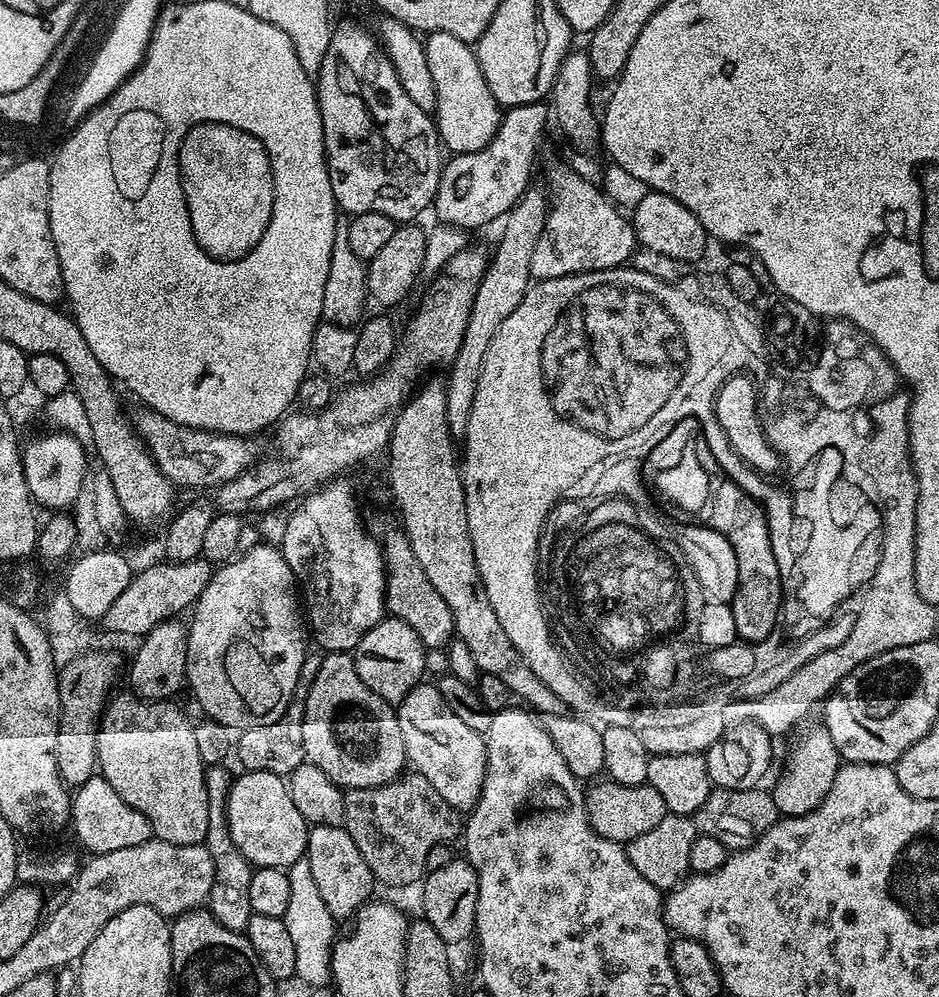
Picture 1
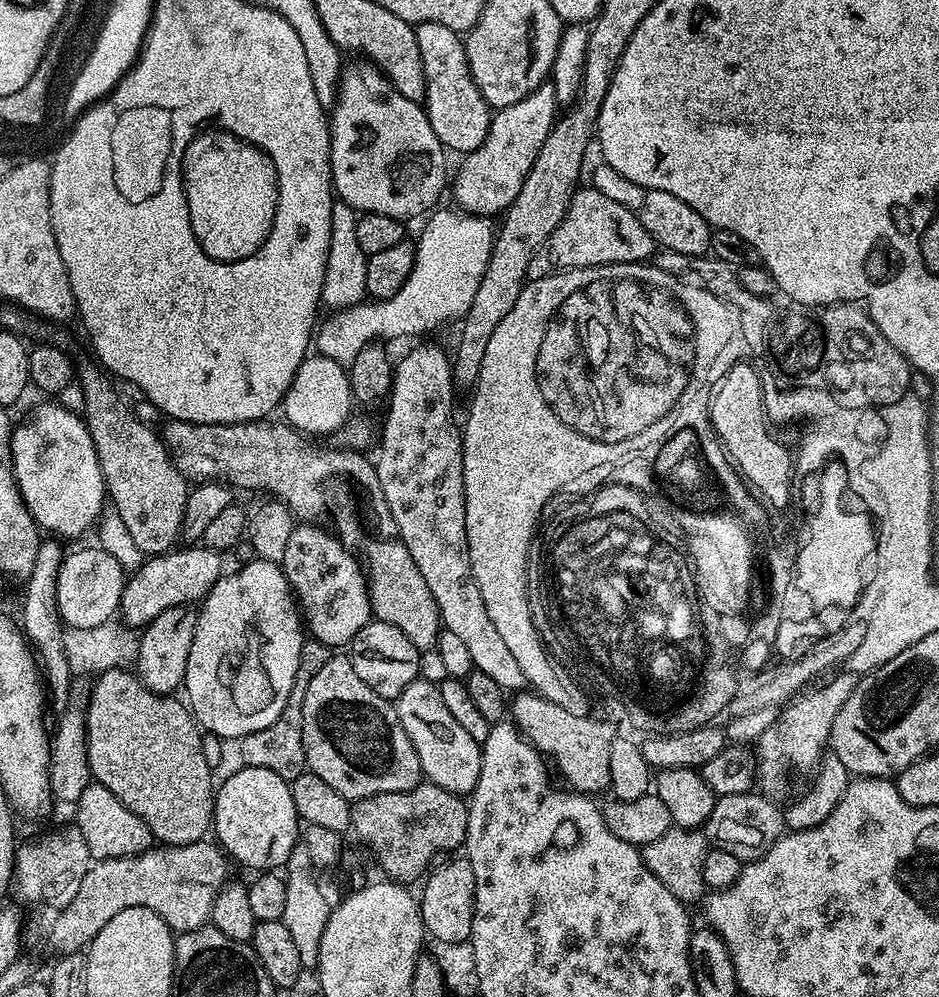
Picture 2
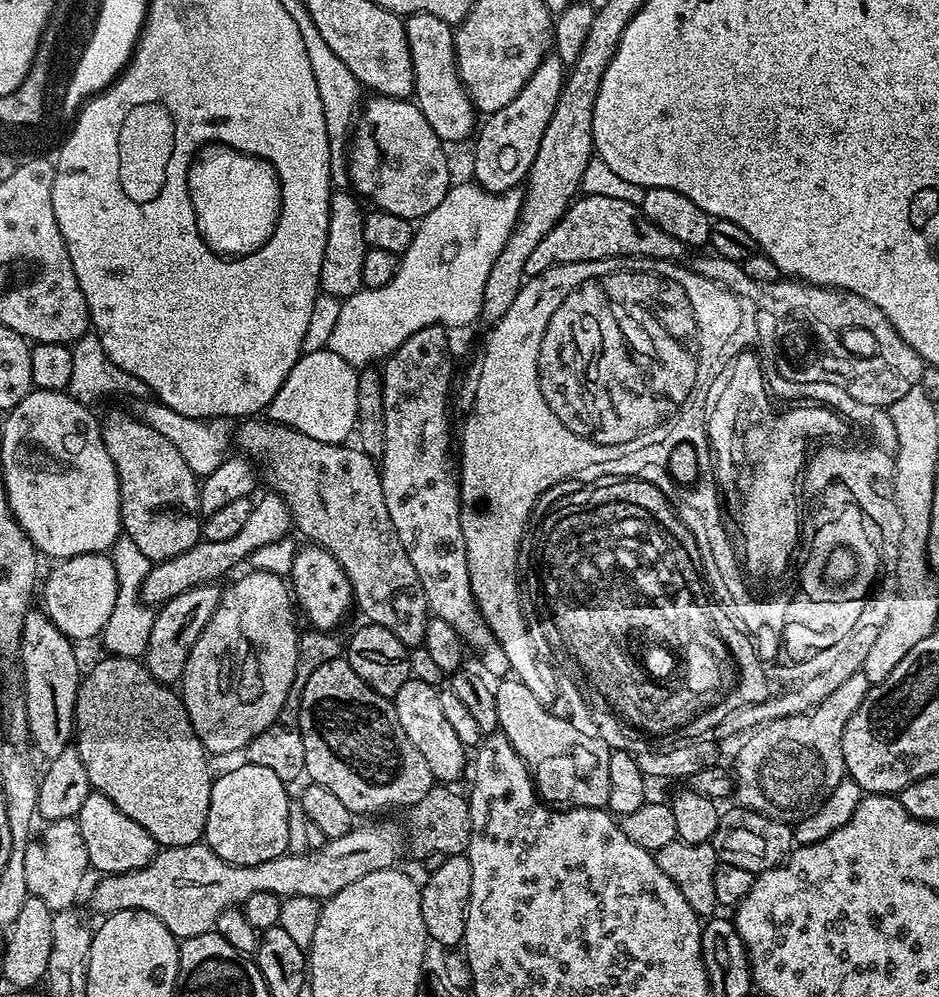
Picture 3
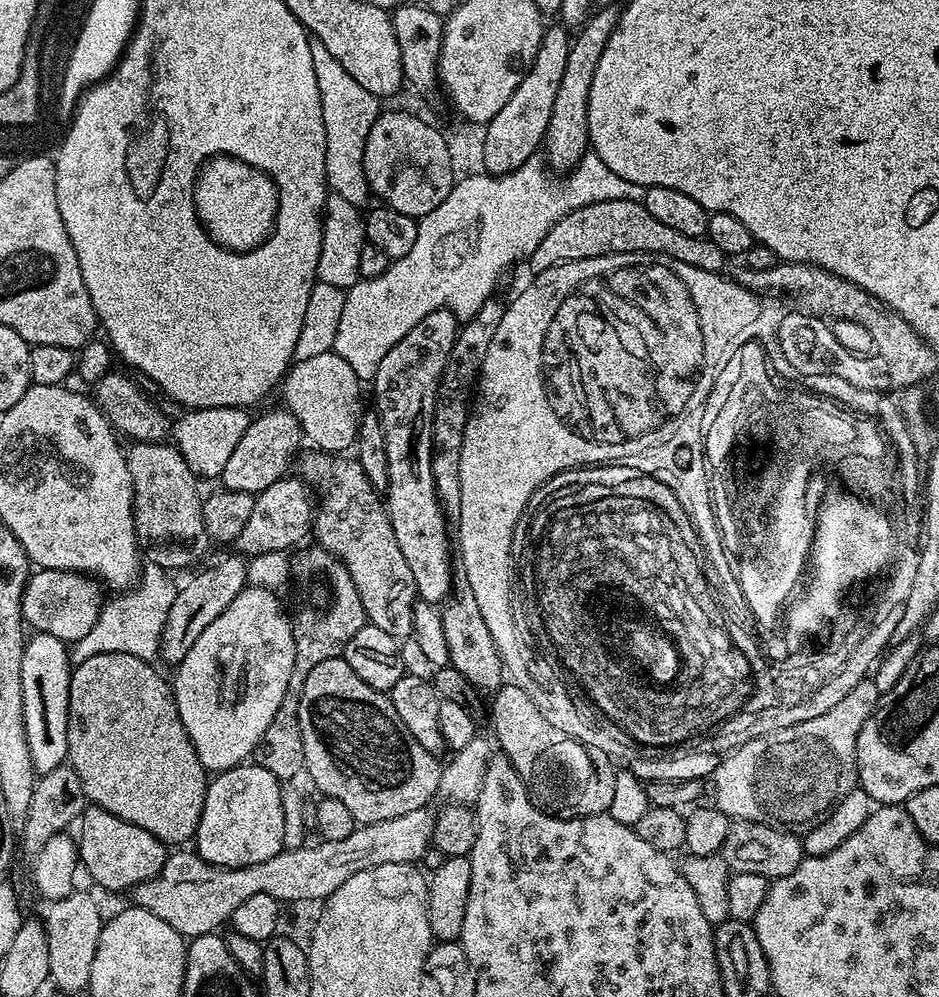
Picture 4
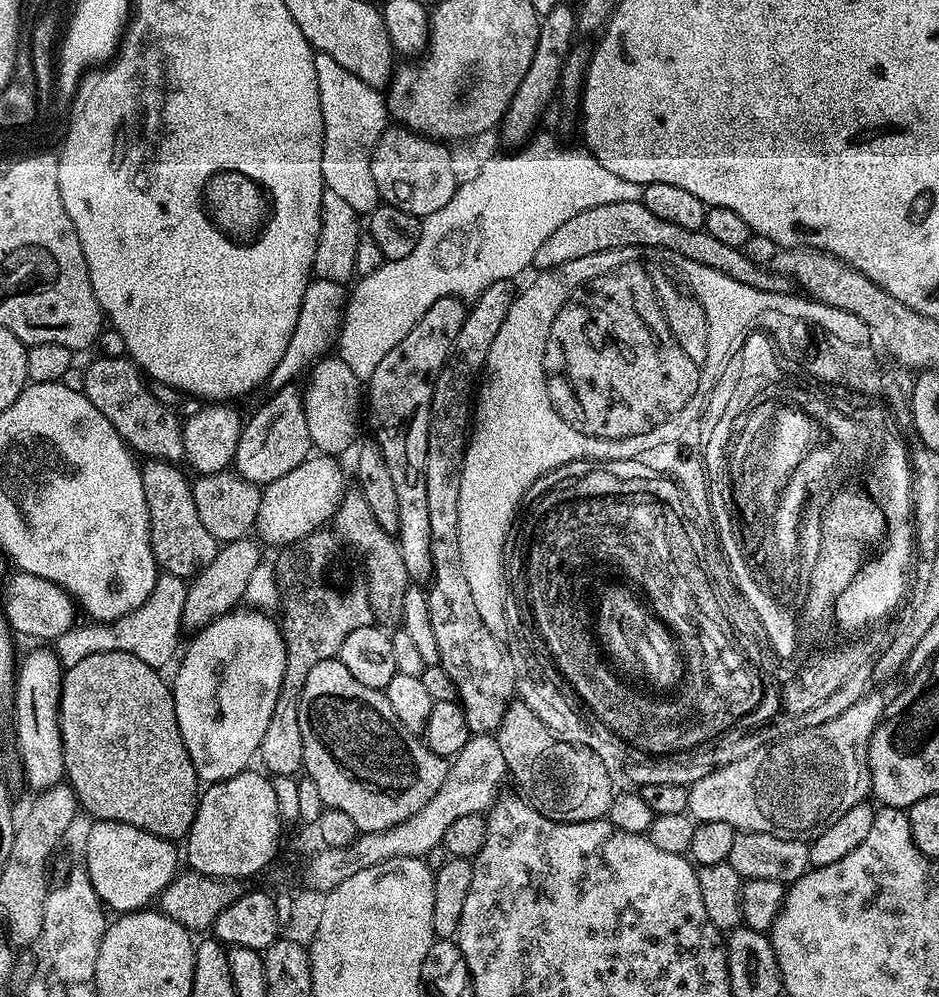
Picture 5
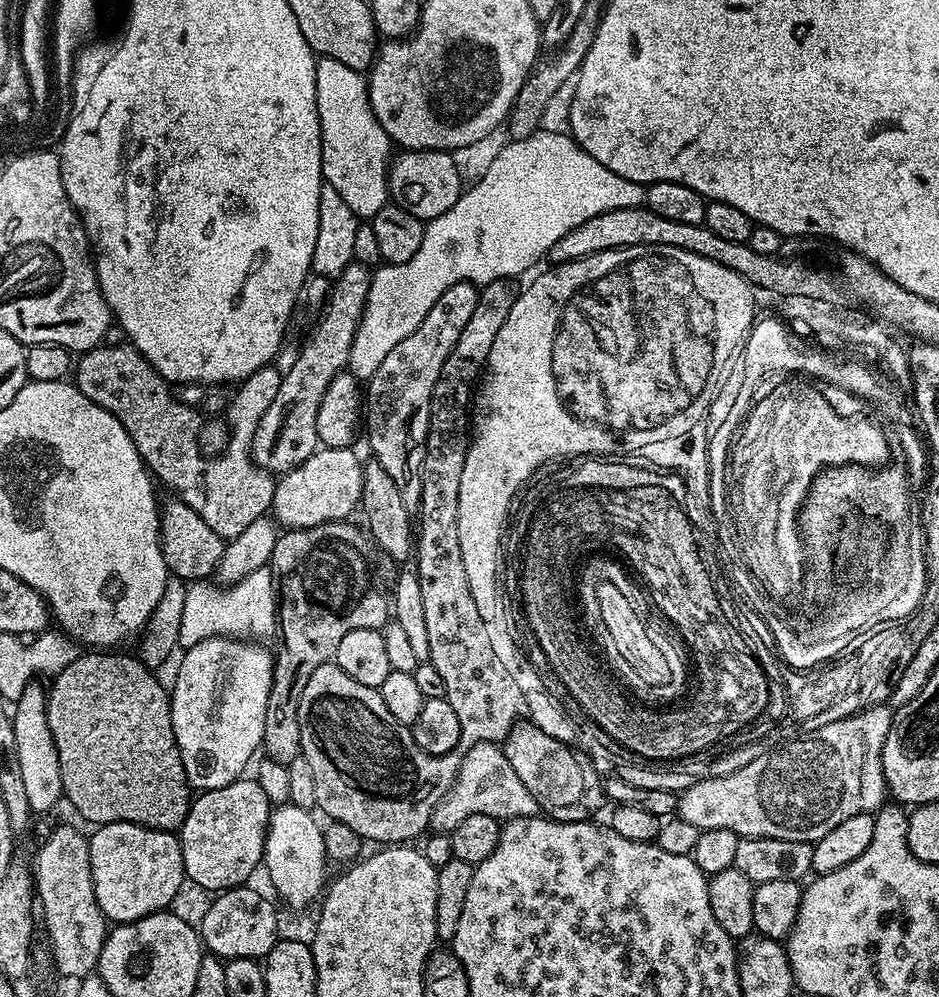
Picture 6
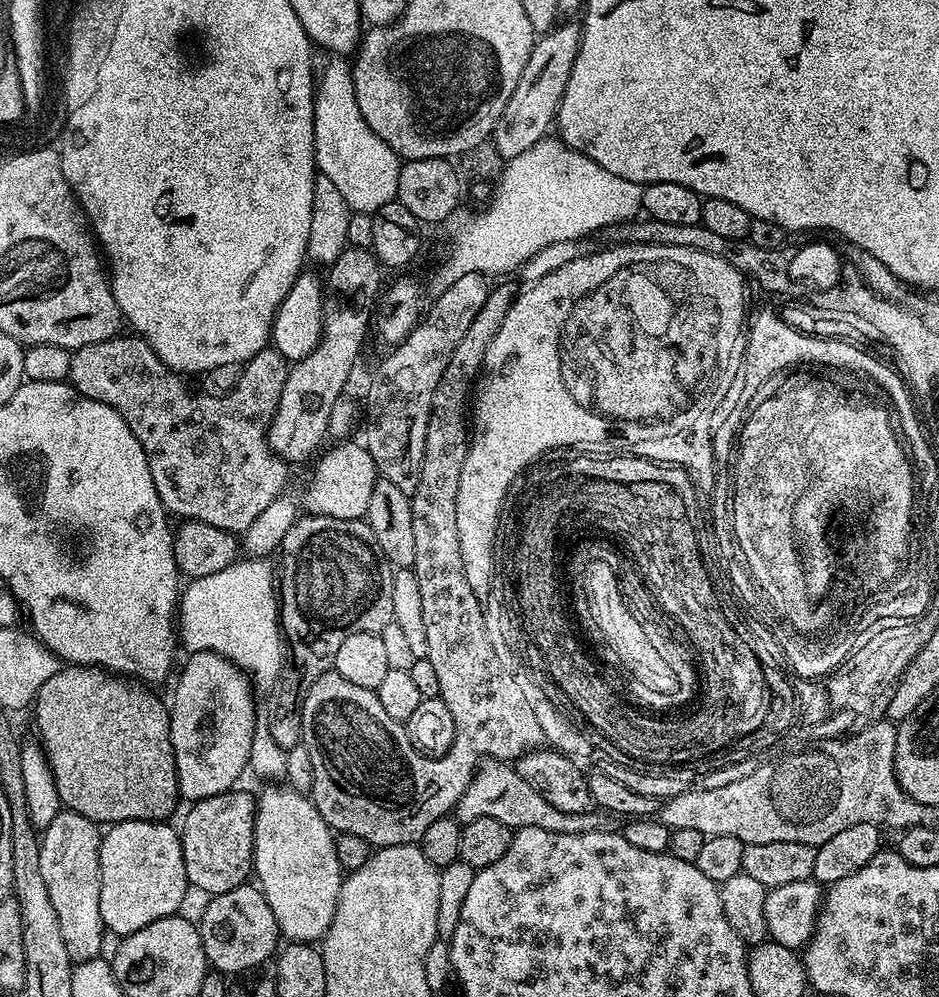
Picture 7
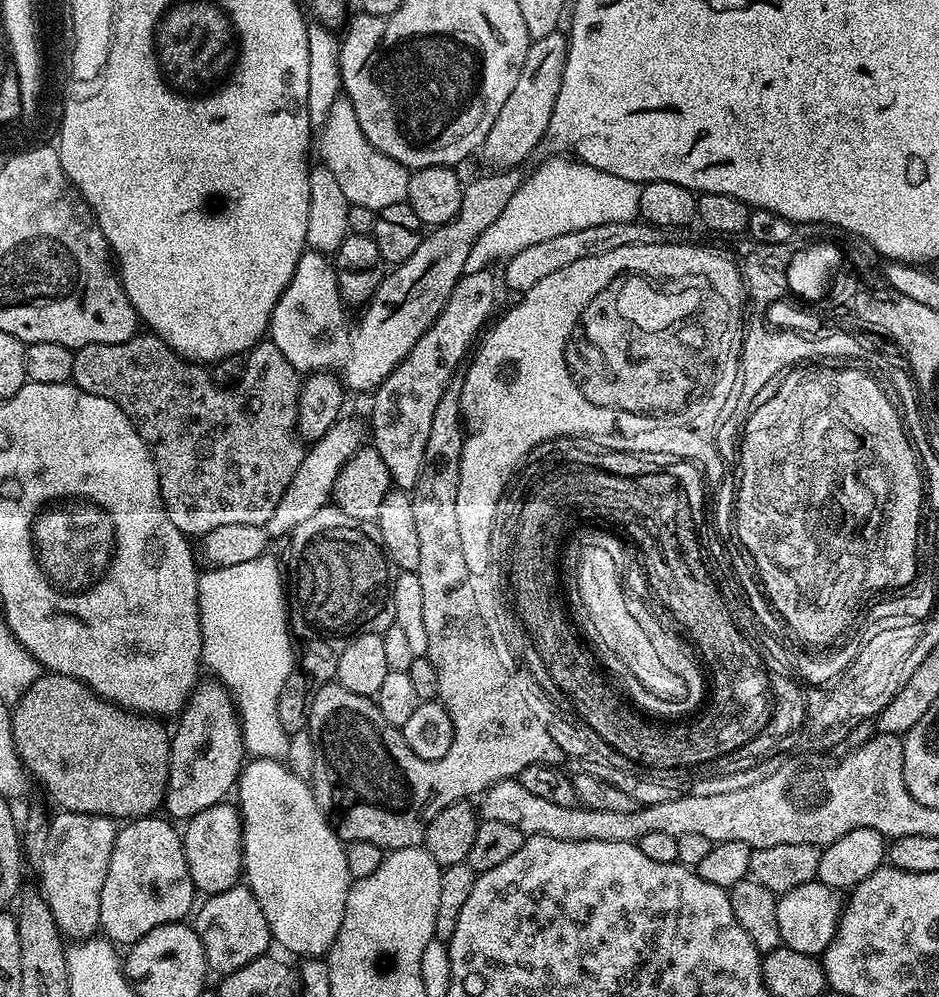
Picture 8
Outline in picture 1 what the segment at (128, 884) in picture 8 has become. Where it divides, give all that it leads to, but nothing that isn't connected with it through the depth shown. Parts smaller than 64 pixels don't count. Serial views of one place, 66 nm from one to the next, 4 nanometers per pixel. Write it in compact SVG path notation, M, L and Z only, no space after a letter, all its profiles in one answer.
M91 776L71 793L71 798L70 828L76 831L81 846L88 854L110 854L110 850L126 850L126 846L138 846L153 839L150 822L142 813L134 810L134 806L126 806L104 776Z

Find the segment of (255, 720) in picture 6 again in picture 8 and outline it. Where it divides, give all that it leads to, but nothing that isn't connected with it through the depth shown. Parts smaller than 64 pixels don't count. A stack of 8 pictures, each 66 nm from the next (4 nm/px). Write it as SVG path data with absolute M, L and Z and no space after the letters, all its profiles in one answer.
M215 679L197 683L176 722L176 732L174 728L170 736L170 774L162 808L173 821L186 822L210 806L225 803L227 796L224 795L227 792L229 795L240 779L246 753L232 696Z

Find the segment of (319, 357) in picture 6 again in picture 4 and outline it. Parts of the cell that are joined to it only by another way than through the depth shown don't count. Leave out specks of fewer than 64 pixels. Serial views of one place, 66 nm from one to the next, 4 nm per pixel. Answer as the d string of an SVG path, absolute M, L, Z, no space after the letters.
M278 406L273 412L264 412L258 418L256 416L239 439L238 446L231 451L225 469L218 477L219 483L224 483L221 485L230 492L253 494L266 490L266 486L274 486L274 482L289 475L288 466L291 462L293 465L301 451L300 440L302 442L298 420L283 407Z

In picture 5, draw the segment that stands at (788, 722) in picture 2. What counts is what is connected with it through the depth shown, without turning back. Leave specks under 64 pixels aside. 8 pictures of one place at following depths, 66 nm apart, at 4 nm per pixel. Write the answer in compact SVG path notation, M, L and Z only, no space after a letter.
M865 691L842 714L821 725L799 730L793 736L784 736L773 744L764 744L753 752L745 751L736 761L720 764L698 778L688 788L687 815L693 820L726 822L737 832L765 832L778 838L811 841L838 822L846 810L865 803L872 791L868 769L868 743L880 725L886 707L886 696L880 692Z

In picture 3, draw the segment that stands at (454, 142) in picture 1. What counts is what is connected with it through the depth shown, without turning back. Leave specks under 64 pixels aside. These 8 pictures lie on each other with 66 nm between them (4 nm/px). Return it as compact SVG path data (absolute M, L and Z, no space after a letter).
M416 12L404 20L404 29L414 66L414 103L422 110L426 122L430 122L430 130L434 130L442 142L464 140L471 132L473 135L478 128L478 113L456 69L456 33L453 25L442 22L442 18L434 18L434 14Z

